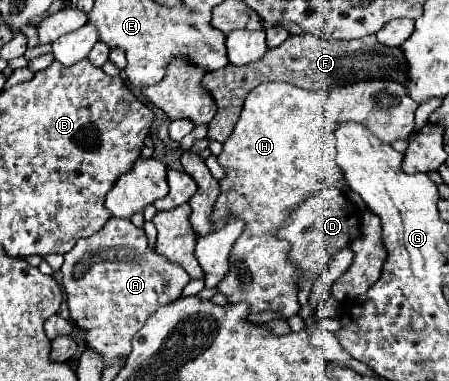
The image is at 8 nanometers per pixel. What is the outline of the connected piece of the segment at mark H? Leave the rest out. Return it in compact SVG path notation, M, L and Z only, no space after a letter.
M270 82L270 84L262 84L258 88L254 88L248 96L246 96L246 102L244 102L244 108L242 108L242 116L238 120L238 124L234 126L234 132L230 134L230 138L224 142L224 150L222 154L218 156L218 164L224 170L224 176L220 178L220 188L222 188L222 194L218 196L216 200L216 206L214 206L214 212L212 212L212 230L220 230L220 226L226 226L226 220L228 218L240 218L244 220L244 230L242 234L238 236L238 240L234 242L232 250L230 250L230 270L226 272L226 276L222 278L222 282L216 286L220 294L224 294L228 298L230 304L236 304L236 302L246 302L250 306L250 312L278 312L284 320L296 316L300 312L300 304L298 304L298 286L296 286L296 280L300 276L298 272L298 266L294 266L294 262L290 262L290 244L286 240L280 240L278 238L278 230L286 226L286 222L290 220L292 212L310 196L318 194L320 190L324 188L338 188L340 192L344 192L344 186L346 186L346 176L342 172L342 168L336 164L336 140L334 140L334 132L338 130L338 126L344 122L344 120L354 120L358 124L362 124L364 128L368 128L380 142L396 142L396 140L408 140L410 132L414 130L414 112L416 112L418 104L408 96L406 92L406 86L404 84L392 84L392 82L358 82L358 84L352 84L352 86L338 86L338 88L328 88L328 90L304 90L304 88L298 88L294 84L286 84L286 82Z

